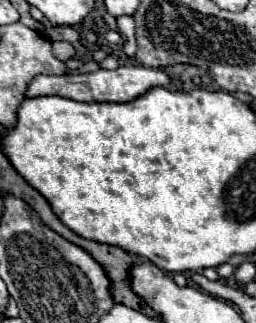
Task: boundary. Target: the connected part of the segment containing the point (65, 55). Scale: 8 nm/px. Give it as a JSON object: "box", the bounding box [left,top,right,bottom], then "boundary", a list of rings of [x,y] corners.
{"box":[52,41,74,61],"boundary":[[[52,41],[52,51],[60,61],[68,61],[74,57],[74,47],[66,41]]]}

